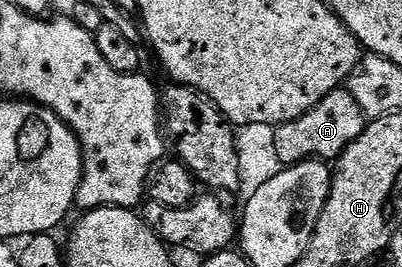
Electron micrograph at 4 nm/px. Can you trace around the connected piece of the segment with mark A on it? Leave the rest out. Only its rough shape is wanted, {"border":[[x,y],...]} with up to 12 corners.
{"border":[[336,89],[275,126],[284,167],[335,162],[362,135],[365,111]]}

